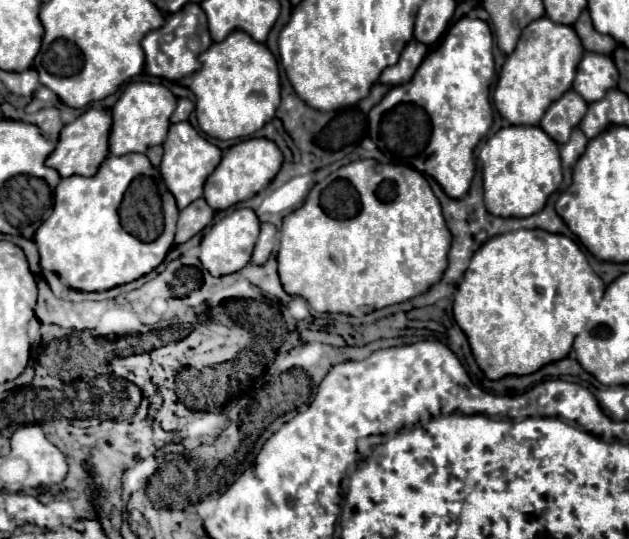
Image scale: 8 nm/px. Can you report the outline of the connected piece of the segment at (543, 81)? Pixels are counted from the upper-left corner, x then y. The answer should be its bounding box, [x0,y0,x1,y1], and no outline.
[494,16,584,126]

